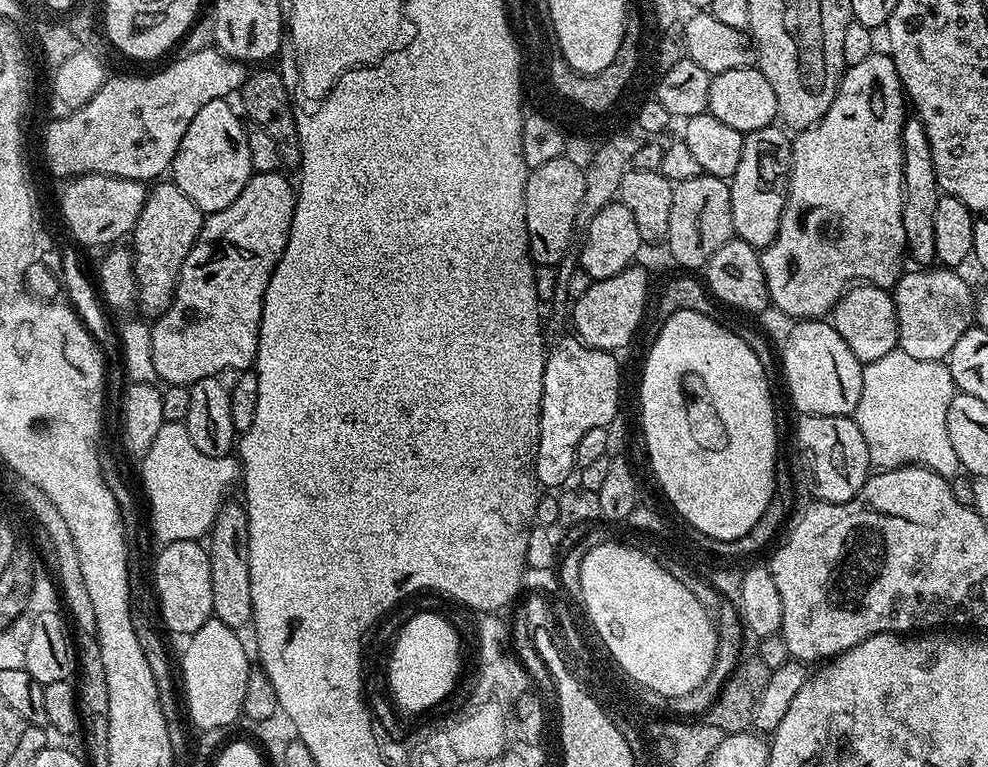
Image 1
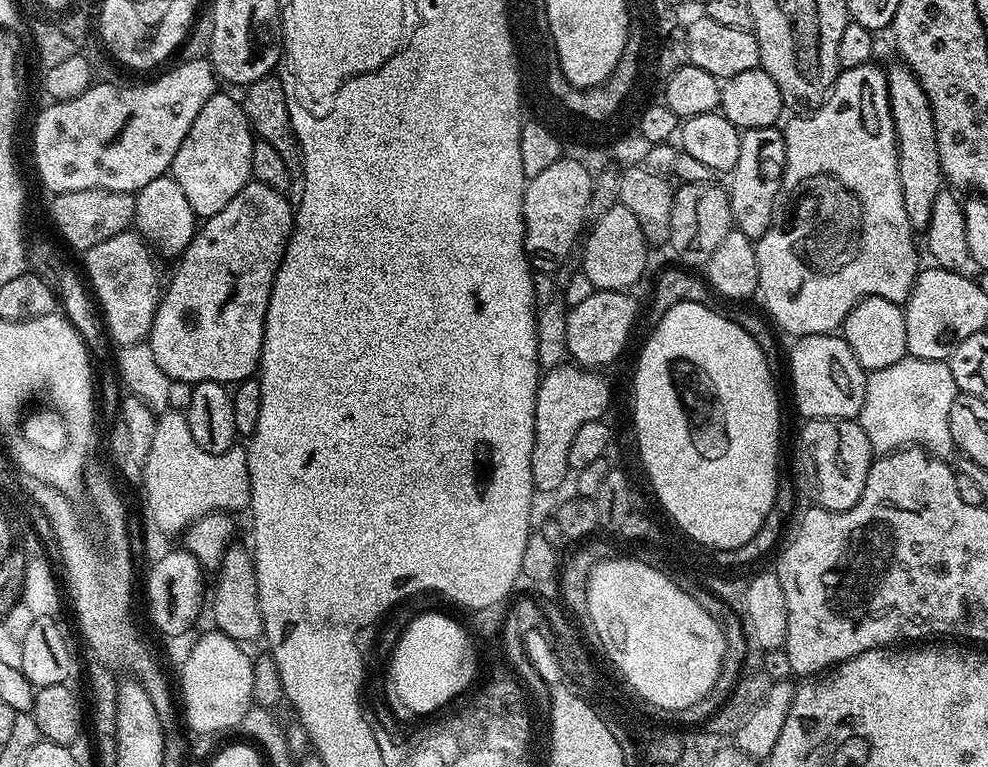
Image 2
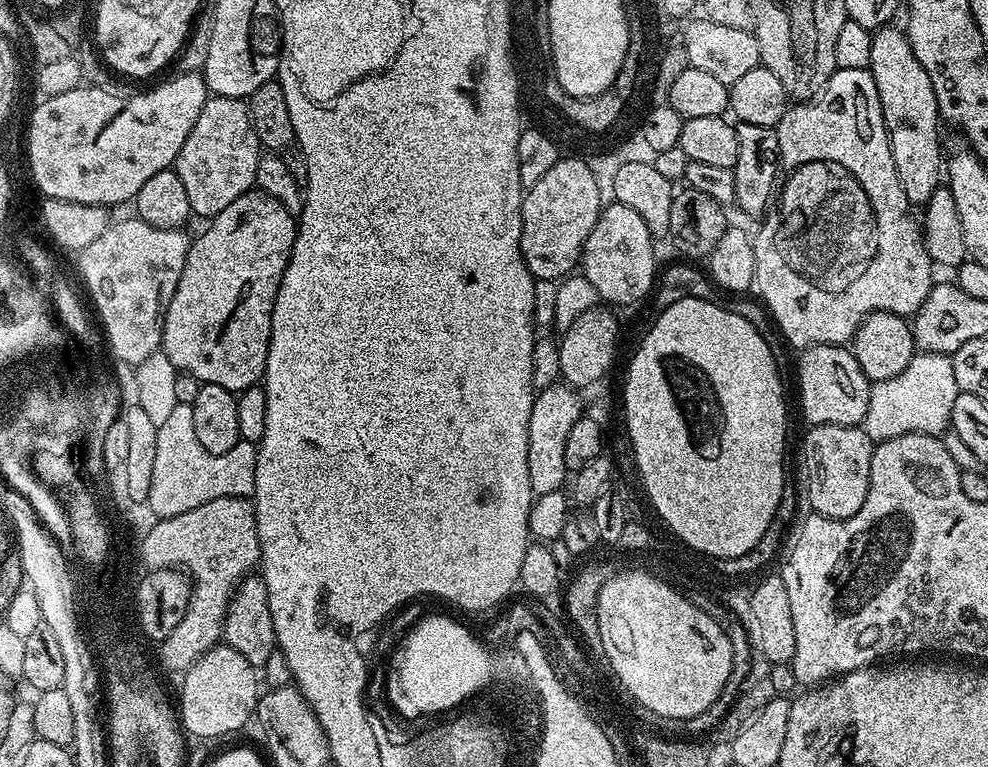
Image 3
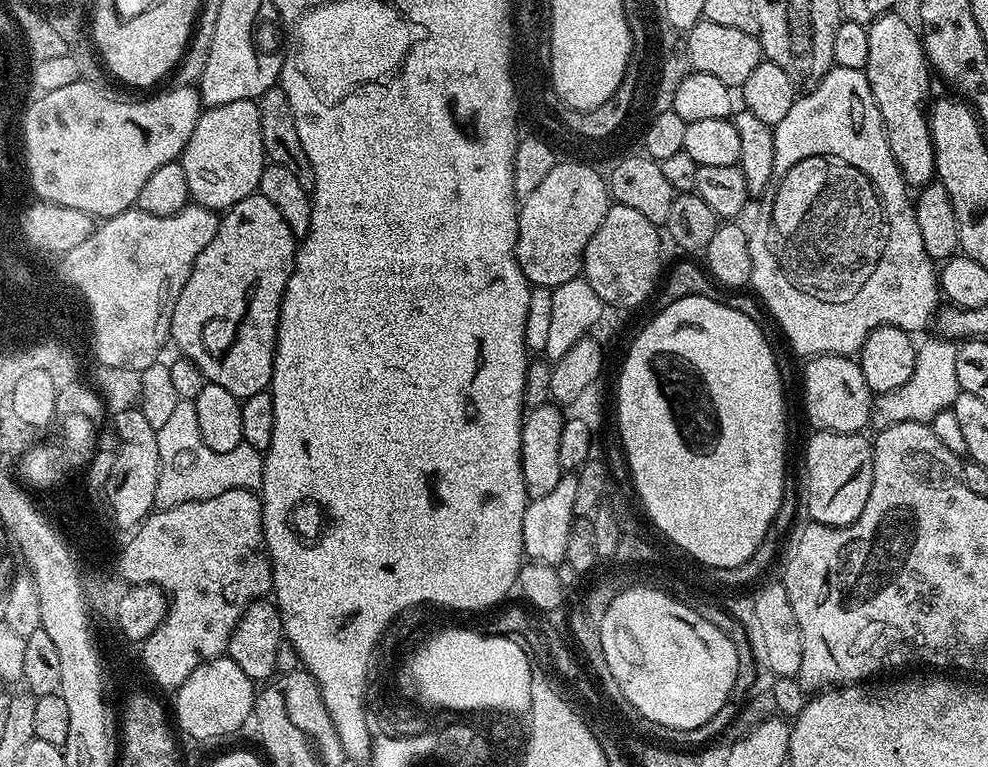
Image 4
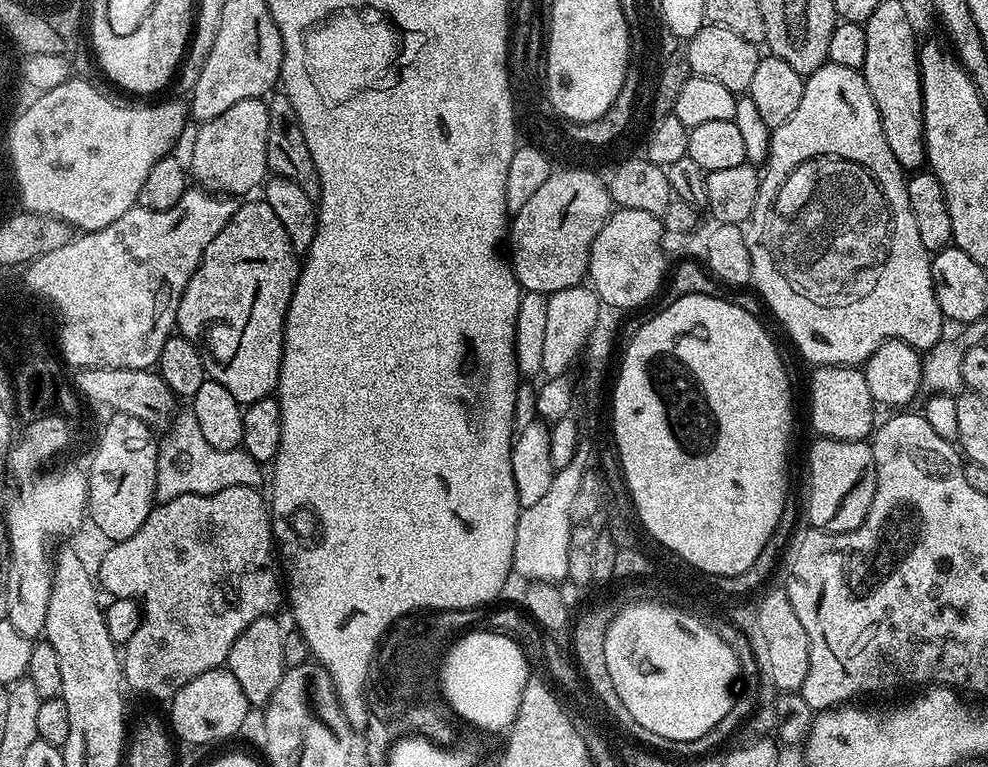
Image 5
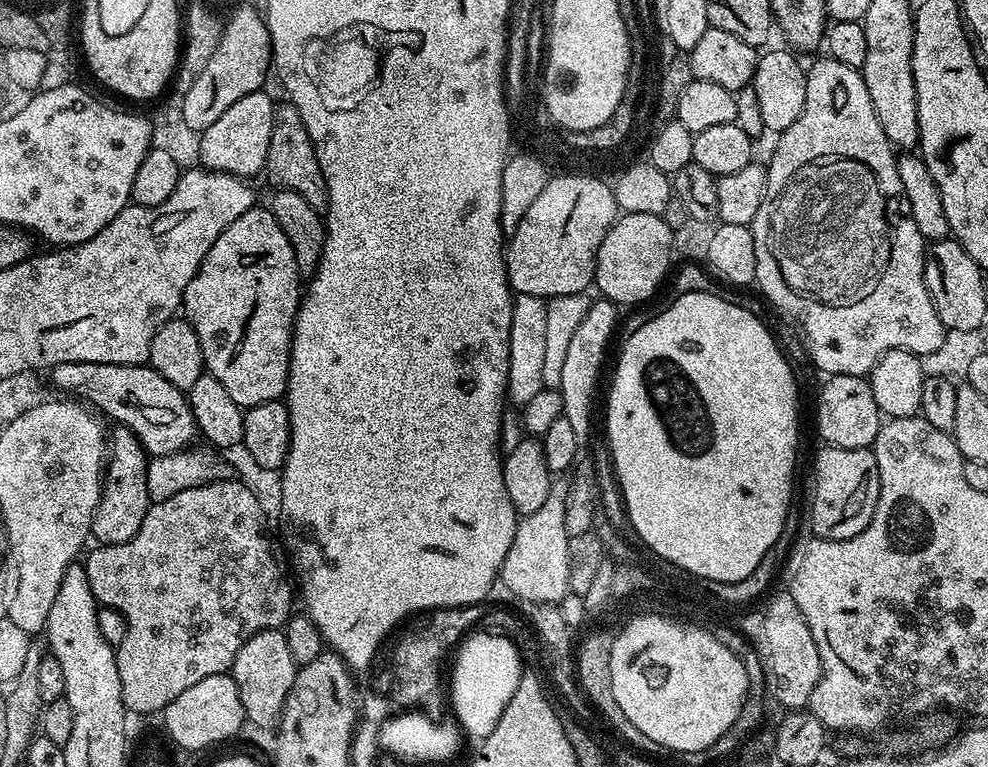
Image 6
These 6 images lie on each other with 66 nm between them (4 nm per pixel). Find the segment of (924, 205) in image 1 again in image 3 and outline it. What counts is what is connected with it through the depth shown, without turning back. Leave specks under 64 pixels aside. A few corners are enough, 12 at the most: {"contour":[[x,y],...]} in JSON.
{"contour":[[873,31],[898,182],[913,206],[942,184],[942,121],[907,35]]}

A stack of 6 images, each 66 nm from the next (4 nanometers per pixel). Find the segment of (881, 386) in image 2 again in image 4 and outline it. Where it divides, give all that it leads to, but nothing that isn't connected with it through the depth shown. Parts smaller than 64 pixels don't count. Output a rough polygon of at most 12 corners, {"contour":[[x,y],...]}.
{"contour":[[937,338],[916,350],[906,386],[872,405],[877,429],[931,422],[961,392],[957,345]]}

